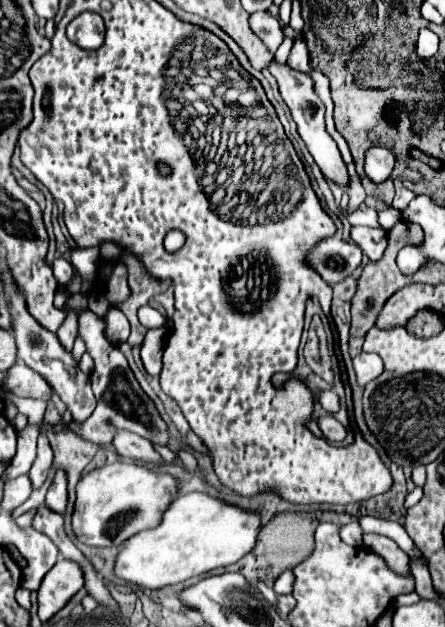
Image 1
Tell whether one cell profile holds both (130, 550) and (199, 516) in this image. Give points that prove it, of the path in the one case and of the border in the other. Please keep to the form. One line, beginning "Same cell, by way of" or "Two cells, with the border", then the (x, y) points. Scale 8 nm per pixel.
Same cell, by way of (172, 536)

